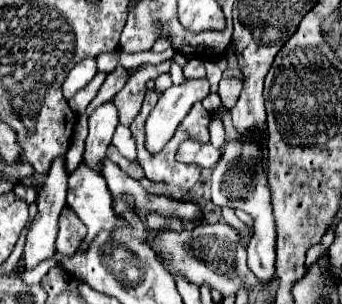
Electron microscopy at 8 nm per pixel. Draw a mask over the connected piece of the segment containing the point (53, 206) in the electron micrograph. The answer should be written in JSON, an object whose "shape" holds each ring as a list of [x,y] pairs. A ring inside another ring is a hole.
{"shape":[[[56,159],[52,163],[52,169],[48,171],[48,177],[44,181],[44,197],[38,197],[38,213],[34,217],[34,221],[30,223],[28,235],[26,235],[26,243],[24,243],[24,253],[22,253],[22,261],[24,261],[24,269],[34,269],[38,263],[52,259],[56,255],[56,235],[58,235],[58,217],[62,207],[66,205],[66,189],[68,189],[68,175],[64,169],[64,159]]]}

